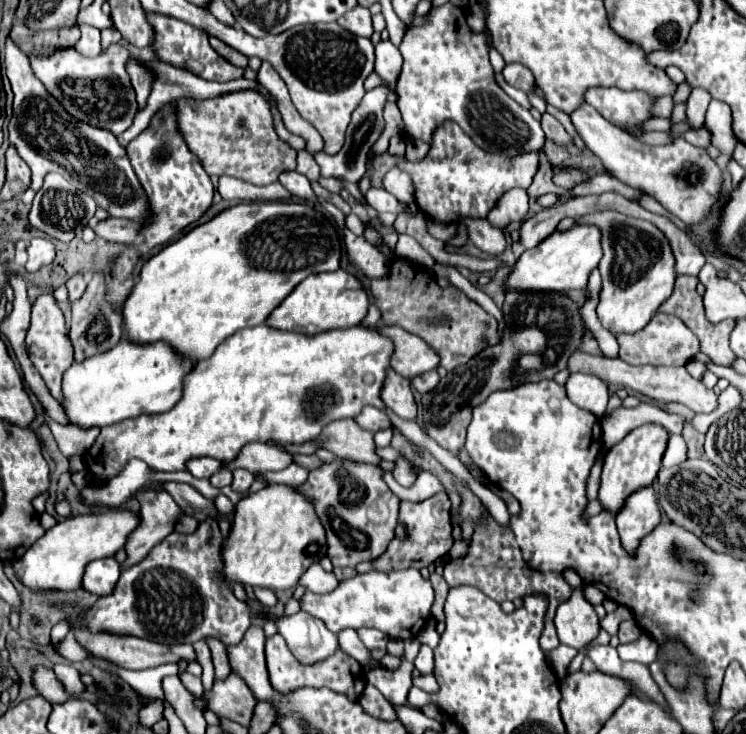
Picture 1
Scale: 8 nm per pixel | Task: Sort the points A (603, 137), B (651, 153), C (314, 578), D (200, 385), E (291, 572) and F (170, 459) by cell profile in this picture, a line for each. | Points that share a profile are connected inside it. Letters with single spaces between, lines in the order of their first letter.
A B
C
D F
E

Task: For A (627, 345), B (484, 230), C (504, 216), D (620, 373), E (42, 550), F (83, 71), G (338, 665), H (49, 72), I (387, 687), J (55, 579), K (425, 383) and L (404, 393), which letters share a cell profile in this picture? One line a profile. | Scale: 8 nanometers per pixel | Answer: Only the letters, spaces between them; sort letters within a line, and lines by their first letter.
A
B
C
D
E J
F H
G
I
K
L

